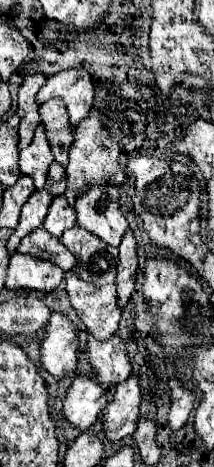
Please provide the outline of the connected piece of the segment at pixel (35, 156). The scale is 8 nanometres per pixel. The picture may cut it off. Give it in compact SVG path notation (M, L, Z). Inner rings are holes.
M36 128L34 140L28 148L20 150L20 172L24 176L30 176L34 180L36 190L44 188L48 168L52 164L52 150L48 148L48 140L44 134L44 128Z

